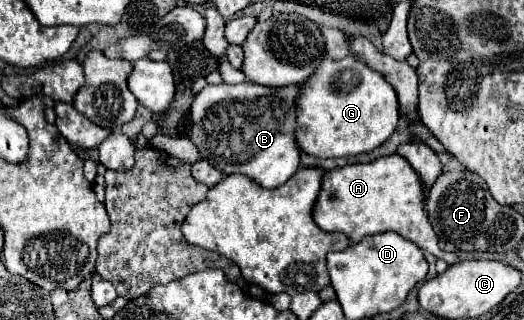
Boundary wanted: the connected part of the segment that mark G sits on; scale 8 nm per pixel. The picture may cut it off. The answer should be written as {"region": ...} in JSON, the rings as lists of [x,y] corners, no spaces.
{"region":[[[346,56],[342,60],[330,60],[326,58],[322,66],[314,72],[312,78],[306,80],[306,86],[302,90],[304,94],[298,100],[298,128],[296,128],[296,140],[302,146],[302,150],[316,158],[344,158],[344,156],[356,156],[364,152],[372,152],[380,144],[384,144],[392,132],[398,126],[400,116],[400,104],[394,86],[376,70],[366,66],[356,56]]]}

